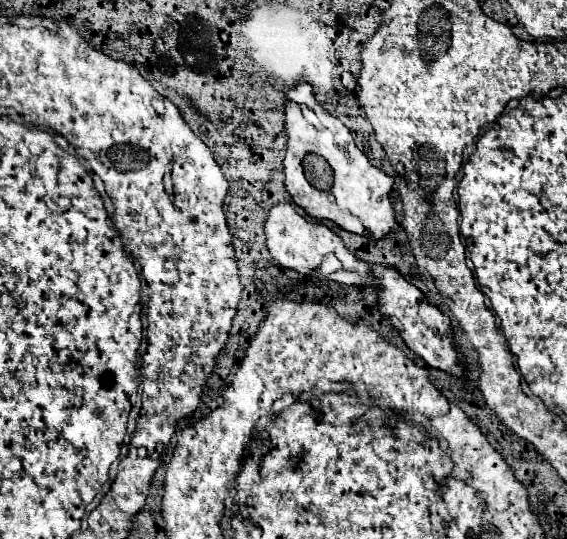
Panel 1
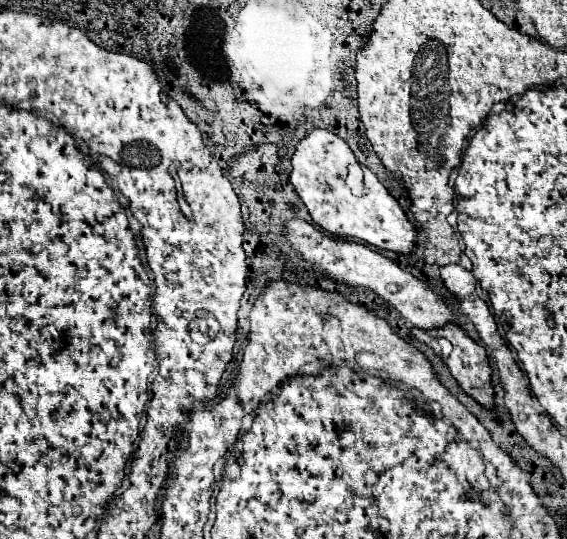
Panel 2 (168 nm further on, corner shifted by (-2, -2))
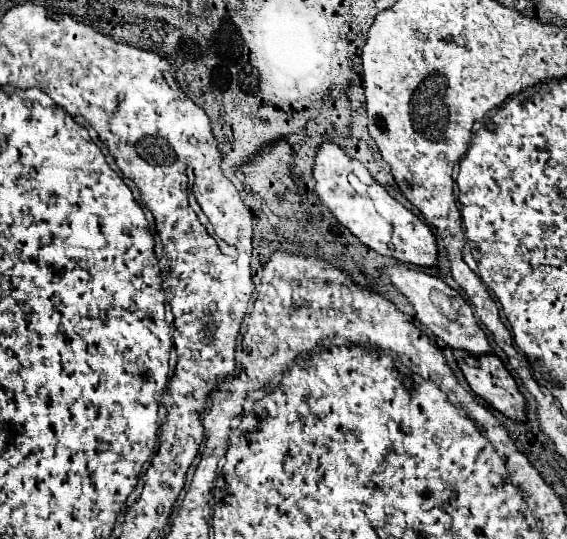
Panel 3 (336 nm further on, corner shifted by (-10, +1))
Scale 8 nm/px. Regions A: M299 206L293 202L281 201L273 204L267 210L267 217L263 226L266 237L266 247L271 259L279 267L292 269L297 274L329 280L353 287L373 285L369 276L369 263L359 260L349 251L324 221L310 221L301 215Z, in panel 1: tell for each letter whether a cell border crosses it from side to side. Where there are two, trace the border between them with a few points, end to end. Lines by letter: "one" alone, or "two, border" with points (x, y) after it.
A: one

